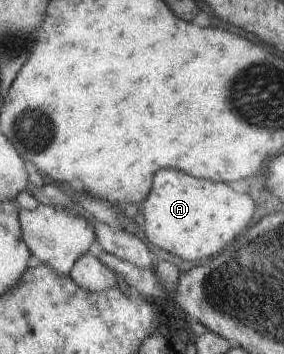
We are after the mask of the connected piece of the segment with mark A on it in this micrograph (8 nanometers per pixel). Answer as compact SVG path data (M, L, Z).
M160 170L160 174L156 174L152 194L141 207L145 223L144 229L155 247L179 259L192 262L207 261L208 256L216 254L224 242L230 242L234 236L242 234L254 214L254 202L248 196L236 194L226 184L190 178L176 170Z

